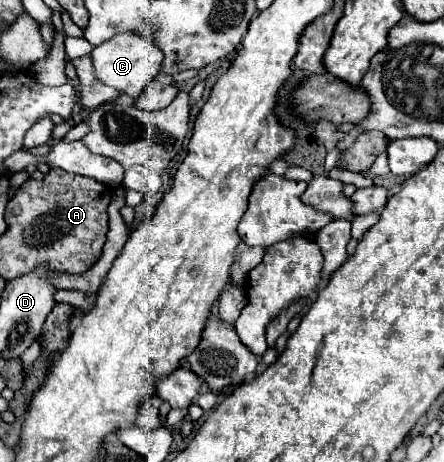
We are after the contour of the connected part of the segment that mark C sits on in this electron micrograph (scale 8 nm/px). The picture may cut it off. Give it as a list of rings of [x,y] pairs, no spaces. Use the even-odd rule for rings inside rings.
[[[125,32],[125,34],[117,34],[111,40],[95,46],[91,52],[91,60],[93,60],[95,76],[97,80],[101,80],[101,84],[111,86],[131,98],[139,98],[145,86],[159,74],[163,54],[151,40],[137,36],[133,32]]]

